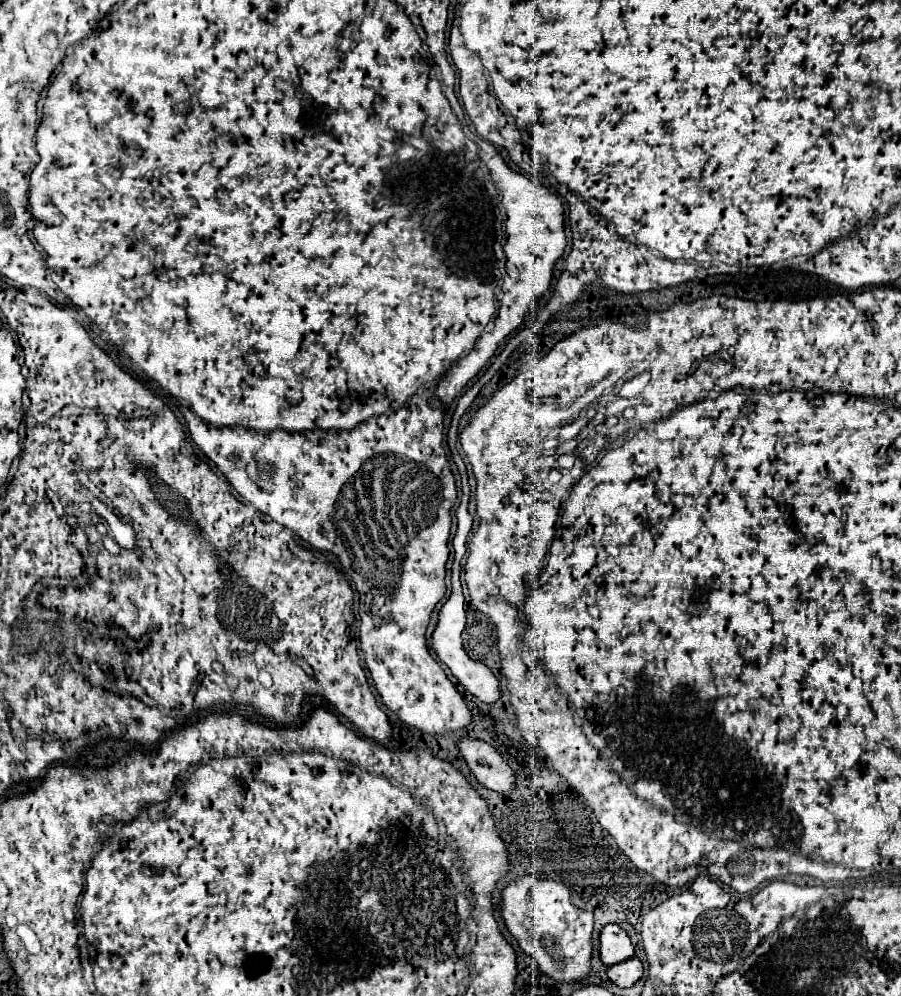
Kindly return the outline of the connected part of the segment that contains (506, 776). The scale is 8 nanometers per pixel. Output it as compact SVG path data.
M468 737L462 739L458 749L480 785L498 793L510 793L516 789L514 771L492 745Z

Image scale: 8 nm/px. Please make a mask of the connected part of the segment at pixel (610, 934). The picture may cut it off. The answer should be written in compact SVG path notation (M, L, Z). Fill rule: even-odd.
M606 925L600 935L600 959L606 967L624 963L634 955L634 945L630 943L630 937L622 933L618 925Z

